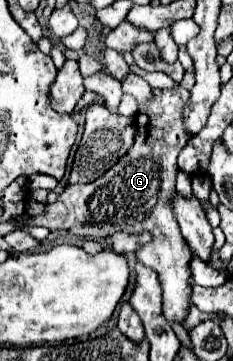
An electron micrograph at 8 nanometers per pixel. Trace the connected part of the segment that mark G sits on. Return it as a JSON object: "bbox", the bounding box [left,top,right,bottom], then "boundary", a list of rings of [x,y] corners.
{"bbox":[28,88,192,324],"boundary":[[[170,88],[170,90],[154,90],[154,100],[148,102],[138,110],[136,124],[138,124],[138,136],[134,146],[128,150],[126,156],[122,156],[104,176],[90,184],[74,184],[68,186],[54,204],[48,204],[46,212],[40,216],[32,216],[28,220],[28,226],[46,226],[48,230],[72,230],[80,238],[94,238],[102,240],[110,236],[110,232],[128,232],[128,234],[140,234],[142,230],[150,230],[154,234],[154,240],[148,246],[142,246],[136,250],[136,258],[140,264],[156,270],[158,280],[162,284],[162,308],[164,318],[168,324],[184,324],[188,316],[188,300],[192,296],[192,272],[190,270],[190,248],[184,242],[180,228],[176,224],[170,198],[174,194],[174,180],[176,180],[176,158],[180,150],[188,142],[188,134],[184,128],[184,104],[188,100],[188,90],[184,88]]]}

